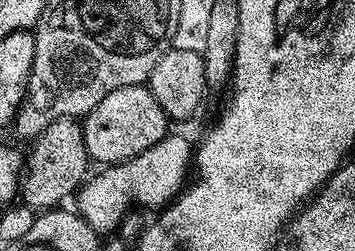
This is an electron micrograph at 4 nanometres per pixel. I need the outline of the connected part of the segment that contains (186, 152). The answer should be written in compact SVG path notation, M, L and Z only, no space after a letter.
M168 134L161 142L149 146L149 150L137 154L132 160L127 160L123 164L113 164L104 167L102 170L99 170L96 176L95 173L88 175L77 193L77 201L79 200L77 211L80 216L85 218L85 222L89 222L89 226L93 226L95 232L100 234L106 234L106 232L114 233L119 225L122 224L123 217L132 211L133 205L140 204L140 206L135 205L140 209L155 208L154 210L159 210L170 204L183 191L185 181L188 179L192 168L193 144L190 144L183 136Z

